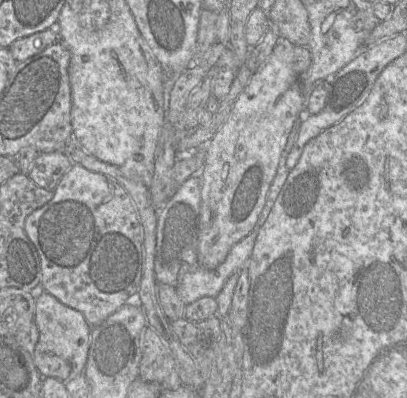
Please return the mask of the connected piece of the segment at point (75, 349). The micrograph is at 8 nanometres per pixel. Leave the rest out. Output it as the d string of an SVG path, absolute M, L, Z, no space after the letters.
M44 291L36 299L35 324L39 339L32 353L33 363L42 377L54 377L67 382L84 372L87 364L92 327L84 315Z

